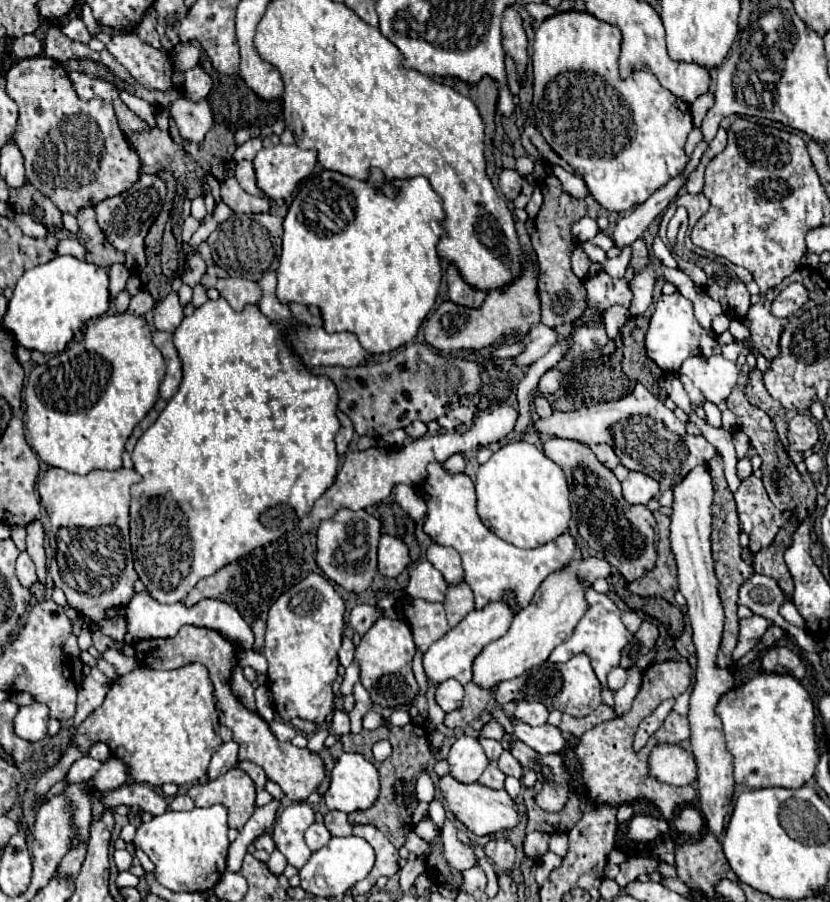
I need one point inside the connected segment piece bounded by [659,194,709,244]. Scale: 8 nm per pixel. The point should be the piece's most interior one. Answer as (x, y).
(697, 205)

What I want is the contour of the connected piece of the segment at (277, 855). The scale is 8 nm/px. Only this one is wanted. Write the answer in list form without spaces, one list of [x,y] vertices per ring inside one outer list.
[[[275,850],[275,852],[271,854],[267,866],[269,866],[269,870],[271,870],[273,874],[279,876],[279,874],[283,874],[283,870],[285,870],[285,866],[287,866],[287,860],[285,860],[285,856],[283,856],[279,850]]]

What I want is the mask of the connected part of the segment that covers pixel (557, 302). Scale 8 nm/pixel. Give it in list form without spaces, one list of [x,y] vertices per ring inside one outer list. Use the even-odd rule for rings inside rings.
[[[547,176],[541,184],[543,206],[535,218],[533,250],[539,260],[539,298],[541,298],[541,322],[551,328],[573,324],[587,308],[585,288],[571,270],[571,252],[575,248],[571,226],[585,216],[585,206],[567,194],[555,176]]]

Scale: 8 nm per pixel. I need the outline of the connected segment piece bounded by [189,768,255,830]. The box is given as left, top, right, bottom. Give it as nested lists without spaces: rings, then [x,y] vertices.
[[[231,768],[227,774],[213,782],[195,784],[189,788],[195,806],[223,804],[229,808],[229,828],[241,830],[255,810],[255,784],[241,770]]]

